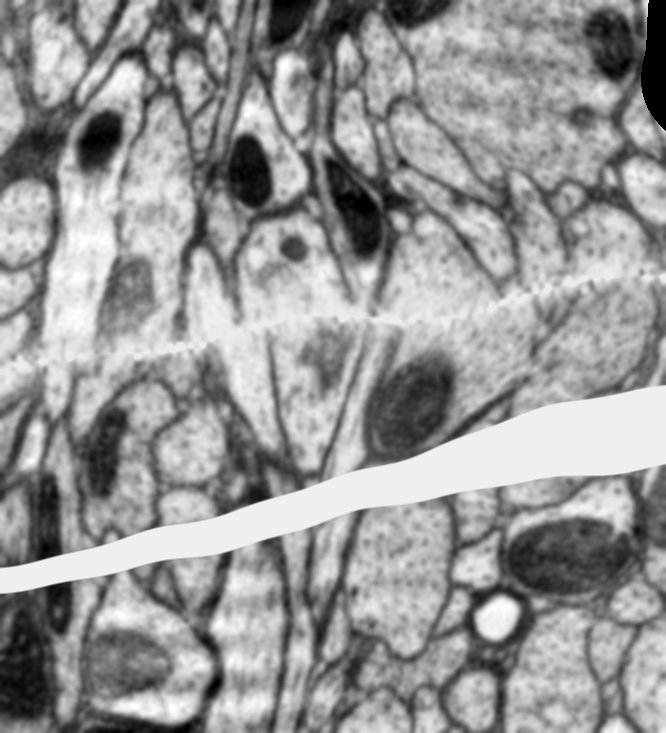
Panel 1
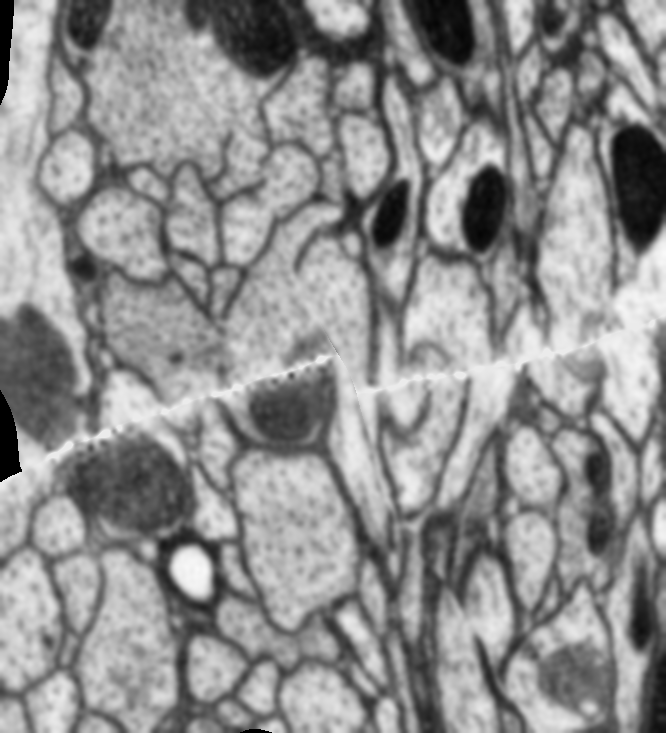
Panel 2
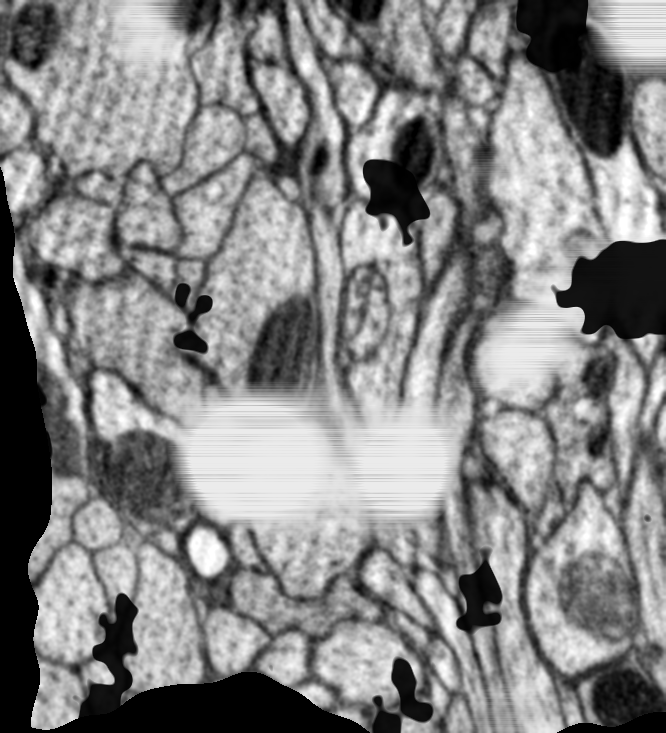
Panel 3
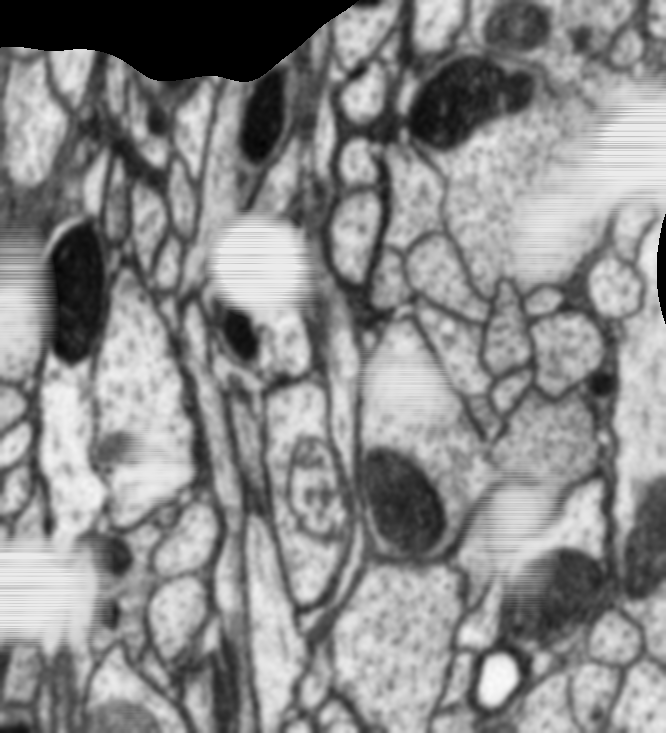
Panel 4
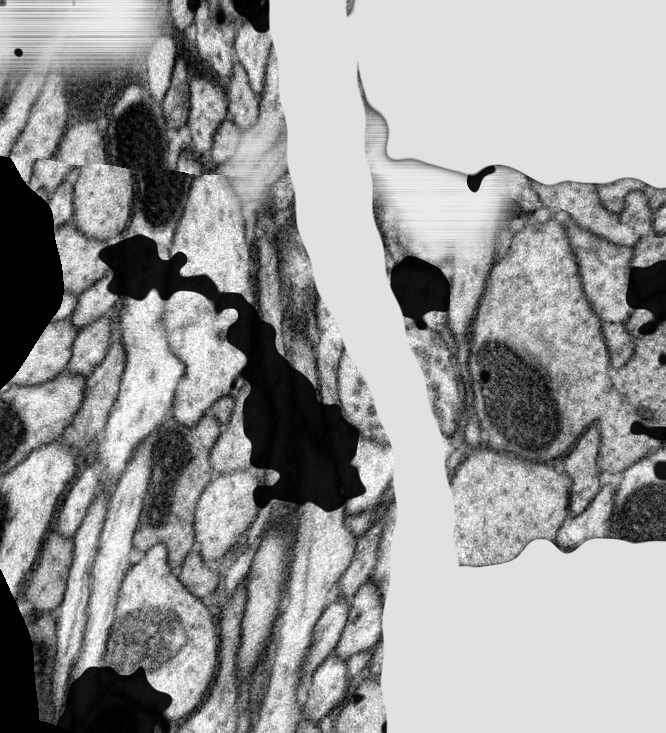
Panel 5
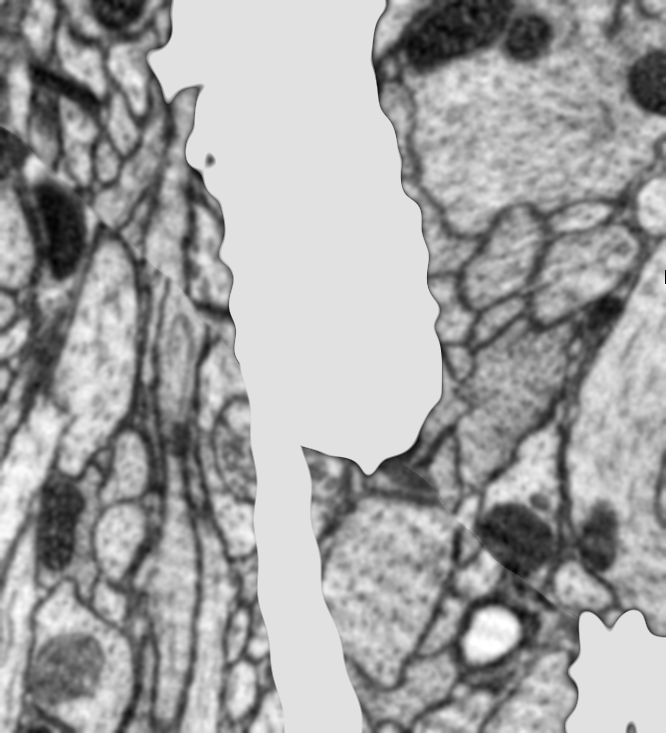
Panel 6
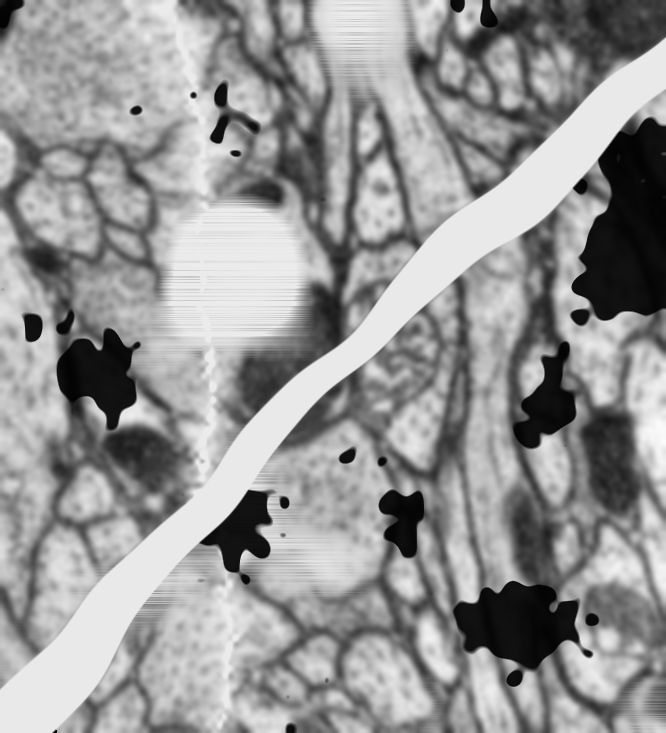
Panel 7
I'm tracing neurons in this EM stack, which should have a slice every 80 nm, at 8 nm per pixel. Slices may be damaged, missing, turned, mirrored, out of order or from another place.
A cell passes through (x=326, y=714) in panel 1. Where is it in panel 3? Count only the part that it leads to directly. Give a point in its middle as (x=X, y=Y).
(x=382, y=576)

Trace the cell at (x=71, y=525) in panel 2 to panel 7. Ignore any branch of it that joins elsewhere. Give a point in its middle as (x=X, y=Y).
(x=91, y=493)

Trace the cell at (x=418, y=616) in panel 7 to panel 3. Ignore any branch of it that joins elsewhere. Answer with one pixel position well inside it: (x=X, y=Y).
(x=441, y=660)

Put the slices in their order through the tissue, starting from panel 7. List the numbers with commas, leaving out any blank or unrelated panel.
7, 6, 5, 4, 3, 2, 1

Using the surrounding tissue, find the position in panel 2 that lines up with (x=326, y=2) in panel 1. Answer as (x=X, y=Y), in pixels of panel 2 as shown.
(x=389, y=27)

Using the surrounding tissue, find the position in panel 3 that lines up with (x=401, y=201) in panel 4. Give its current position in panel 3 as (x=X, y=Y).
(x=238, y=74)

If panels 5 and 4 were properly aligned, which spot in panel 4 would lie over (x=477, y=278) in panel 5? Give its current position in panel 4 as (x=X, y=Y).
(x=346, y=387)

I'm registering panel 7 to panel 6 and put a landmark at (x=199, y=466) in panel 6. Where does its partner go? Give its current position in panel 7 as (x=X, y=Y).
(x=454, y=360)

